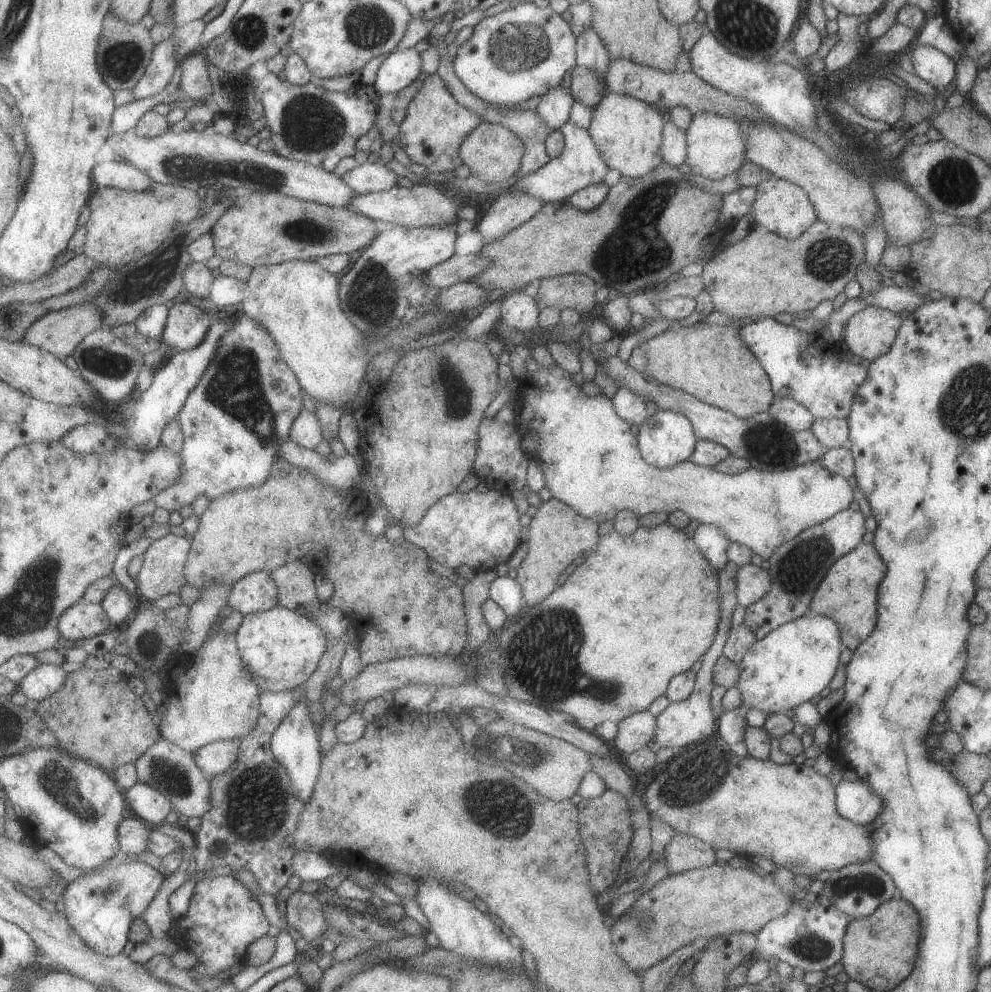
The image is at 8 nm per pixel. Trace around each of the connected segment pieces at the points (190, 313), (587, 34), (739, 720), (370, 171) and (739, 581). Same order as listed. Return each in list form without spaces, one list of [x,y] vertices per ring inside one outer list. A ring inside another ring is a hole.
[[[188,302],[177,303],[169,310],[162,340],[177,351],[193,350],[205,340],[211,326],[211,318],[201,308]]]
[[[591,27],[587,28],[581,36],[578,36],[577,64],[592,69],[599,80],[605,82],[605,72],[609,64],[610,56],[605,45]]]
[[[740,705],[731,710],[722,709],[716,717],[715,732],[721,736],[724,747],[741,758],[748,755],[743,740],[743,732],[747,728],[746,711],[747,708]]]
[[[382,162],[362,163],[342,176],[355,192],[363,194],[391,190],[397,186],[397,177],[399,176]]]
[[[751,563],[741,565],[735,570],[736,604],[743,608],[757,602],[771,588],[771,578],[767,570]]]

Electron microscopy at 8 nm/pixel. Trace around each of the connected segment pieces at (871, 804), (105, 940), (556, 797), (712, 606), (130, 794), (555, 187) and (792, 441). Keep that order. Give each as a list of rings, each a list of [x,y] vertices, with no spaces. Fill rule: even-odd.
[[[841,779],[835,787],[835,810],[841,818],[853,822],[858,825],[868,825],[869,822],[873,822],[879,812],[881,812],[881,798],[861,780],[853,780],[853,782],[847,782],[847,780]]]
[[[132,860],[130,862],[119,864],[118,866],[100,866],[98,869],[80,878],[71,881],[66,887],[64,894],[65,915],[69,919],[69,924],[76,928],[85,944],[89,944],[97,954],[105,956],[119,955],[125,950],[127,942],[130,940],[132,924],[137,918],[142,918],[147,907],[157,896],[166,876],[163,876],[159,870],[145,862]]]
[[[462,709],[456,714],[454,720],[453,724],[458,726],[466,749],[473,758],[487,762],[491,766],[503,766],[511,770],[515,776],[533,784],[533,788],[539,790],[541,794],[559,803],[579,793],[581,782],[590,771],[589,768],[592,767],[589,753],[584,749],[534,728],[503,718],[481,726],[477,720],[473,720],[469,709]]]
[[[663,523],[651,528],[637,527],[631,534],[621,535],[615,530],[603,535],[600,543],[591,548],[587,553],[587,559],[571,573],[565,583],[558,587],[547,600],[541,604],[526,608],[525,616],[510,621],[503,632],[496,633],[501,648],[495,652],[495,660],[501,662],[505,670],[505,680],[509,694],[513,698],[526,703],[546,708],[548,711],[561,710],[572,716],[577,724],[588,731],[592,731],[597,724],[610,720],[619,722],[633,712],[641,712],[648,708],[656,698],[665,694],[669,680],[680,672],[688,671],[693,662],[702,658],[705,651],[713,644],[717,624],[719,624],[719,596],[718,573],[707,564],[707,560],[701,556],[697,546],[693,544],[691,537],[685,535],[685,530],[677,530],[671,524]]]
[[[137,783],[124,792],[132,814],[145,820],[152,829],[165,824],[165,818],[173,811],[172,800],[165,793],[159,792],[153,784]]]
[[[567,120],[561,126],[561,132],[565,135],[566,145],[563,154],[551,159],[543,168],[537,172],[531,172],[517,180],[507,192],[527,192],[533,198],[539,198],[544,203],[567,202],[568,198],[577,190],[587,188],[589,184],[599,184],[599,182],[610,183],[612,175],[607,165],[601,160],[601,155],[597,152],[595,144],[589,136],[589,130],[575,126],[571,120]]]
[[[617,355],[605,360],[593,360],[596,376],[609,377],[617,388],[627,388],[643,402],[653,402],[659,410],[676,412],[685,416],[692,424],[693,434],[697,439],[710,440],[727,448],[731,455],[749,462],[751,469],[763,472],[781,472],[805,462],[818,460],[821,455],[820,442],[810,430],[793,431],[782,426],[769,413],[753,414],[747,418],[737,418],[726,410],[705,404],[690,394],[659,384],[648,373],[643,374],[623,362]]]

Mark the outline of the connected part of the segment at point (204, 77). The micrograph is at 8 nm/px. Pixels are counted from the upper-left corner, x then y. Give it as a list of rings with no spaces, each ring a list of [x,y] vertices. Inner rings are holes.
[[[196,52],[182,62],[182,77],[179,84],[184,95],[193,98],[198,103],[212,102],[213,82],[209,78],[207,57]]]

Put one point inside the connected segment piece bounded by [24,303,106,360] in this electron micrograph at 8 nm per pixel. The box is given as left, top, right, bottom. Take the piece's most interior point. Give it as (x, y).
(60, 332)

